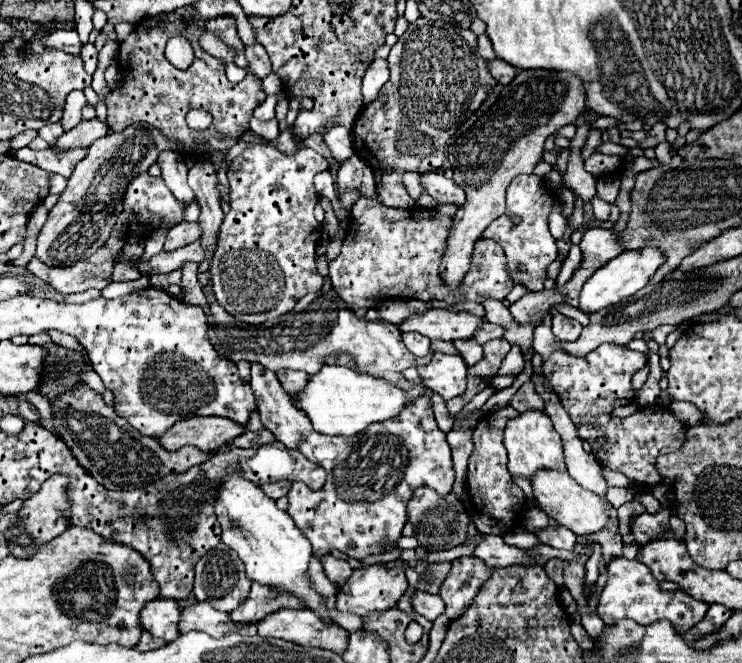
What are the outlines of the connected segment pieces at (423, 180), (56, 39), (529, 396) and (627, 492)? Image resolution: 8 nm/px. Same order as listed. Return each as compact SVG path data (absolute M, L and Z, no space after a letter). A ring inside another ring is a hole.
M430 172L430 174L420 174L420 184L422 188L440 204L464 204L464 190L456 186L452 180L444 178L444 174Z
M56 30L56 32L48 32L40 40L46 46L64 50L64 52L68 52L72 56L80 56L80 50L82 50L82 42L80 42L76 30Z
M522 384L518 388L518 392L512 396L512 400L508 402L508 406L512 406L516 412L526 412L526 410L544 410L544 400L536 394L534 384Z
M608 488L606 492L606 500L614 506L614 508L620 508L624 502L630 502L632 500L632 490L630 488Z

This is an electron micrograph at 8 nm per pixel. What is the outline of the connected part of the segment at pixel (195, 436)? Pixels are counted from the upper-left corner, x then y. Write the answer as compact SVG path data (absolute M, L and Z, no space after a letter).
M192 416L188 420L180 420L178 424L172 424L162 436L156 440L166 450L178 450L186 444L192 444L204 452L214 452L220 446L228 444L236 436L240 436L246 428L240 424L220 418L220 416Z

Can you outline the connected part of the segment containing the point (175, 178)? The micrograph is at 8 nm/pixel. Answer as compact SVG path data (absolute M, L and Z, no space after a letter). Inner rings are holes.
M166 150L160 152L158 156L158 164L162 170L162 178L166 182L166 186L172 190L174 196L178 196L180 202L194 202L194 192L190 190L190 186L186 184L186 164L182 160L182 156L174 150Z

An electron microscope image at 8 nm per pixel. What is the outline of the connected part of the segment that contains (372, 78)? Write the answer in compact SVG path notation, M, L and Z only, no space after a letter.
M376 58L372 62L362 80L361 92L364 94L364 104L370 104L378 96L378 90L388 82L388 72L390 70L386 58Z

